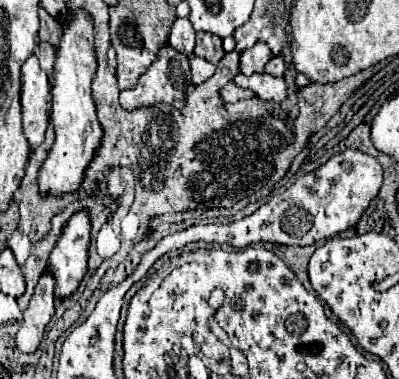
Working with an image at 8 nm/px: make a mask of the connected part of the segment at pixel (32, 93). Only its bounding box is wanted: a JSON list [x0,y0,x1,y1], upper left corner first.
[21,56,49,148]

